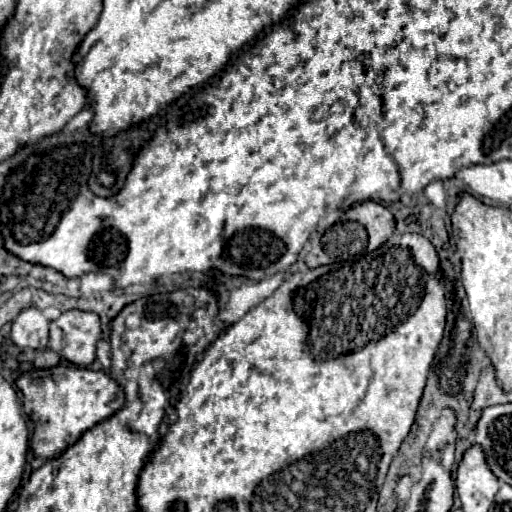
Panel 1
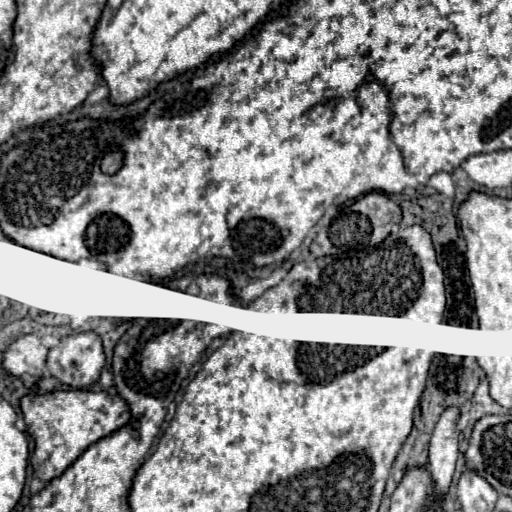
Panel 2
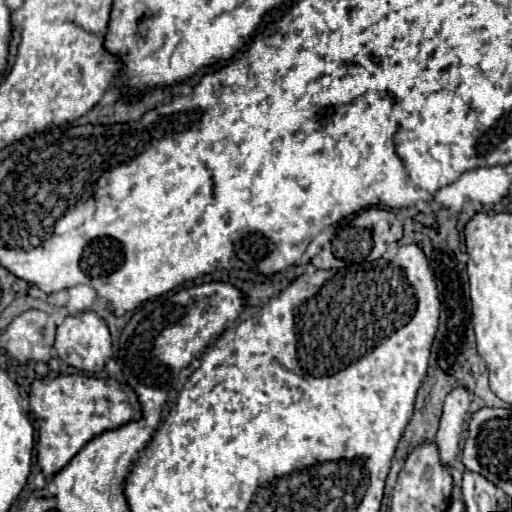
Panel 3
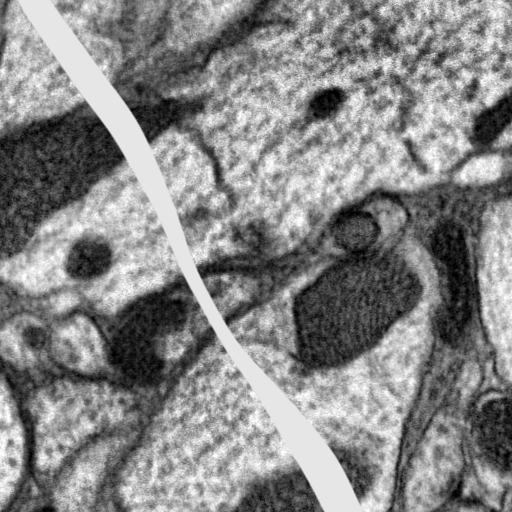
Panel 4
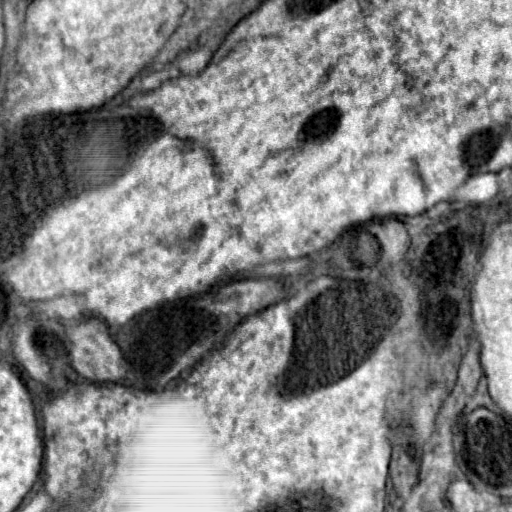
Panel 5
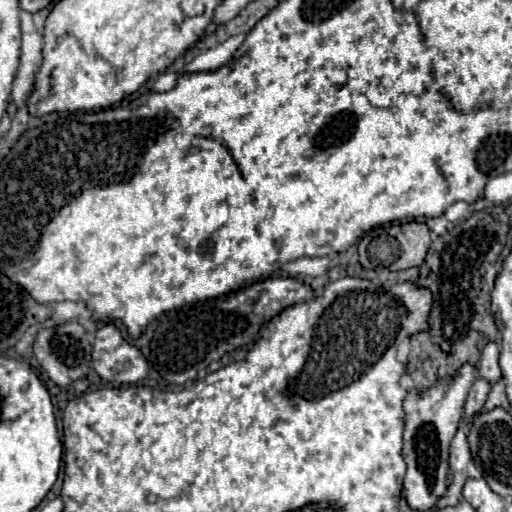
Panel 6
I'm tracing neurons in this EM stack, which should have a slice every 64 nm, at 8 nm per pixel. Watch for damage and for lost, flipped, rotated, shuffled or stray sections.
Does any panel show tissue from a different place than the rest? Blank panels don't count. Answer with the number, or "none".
none

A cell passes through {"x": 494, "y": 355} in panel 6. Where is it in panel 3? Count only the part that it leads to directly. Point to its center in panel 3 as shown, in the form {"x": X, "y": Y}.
{"x": 457, "y": 403}

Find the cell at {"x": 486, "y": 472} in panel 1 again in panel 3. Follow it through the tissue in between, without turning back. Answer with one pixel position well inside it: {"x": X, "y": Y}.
{"x": 481, "y": 496}

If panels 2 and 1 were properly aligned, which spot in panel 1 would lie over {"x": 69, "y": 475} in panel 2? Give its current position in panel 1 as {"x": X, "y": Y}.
{"x": 71, "y": 462}

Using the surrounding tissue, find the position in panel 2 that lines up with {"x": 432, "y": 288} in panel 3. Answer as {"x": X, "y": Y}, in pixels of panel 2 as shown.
{"x": 434, "y": 275}

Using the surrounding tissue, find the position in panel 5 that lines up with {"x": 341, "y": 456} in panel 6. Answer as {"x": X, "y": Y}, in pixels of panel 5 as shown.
{"x": 324, "y": 456}

